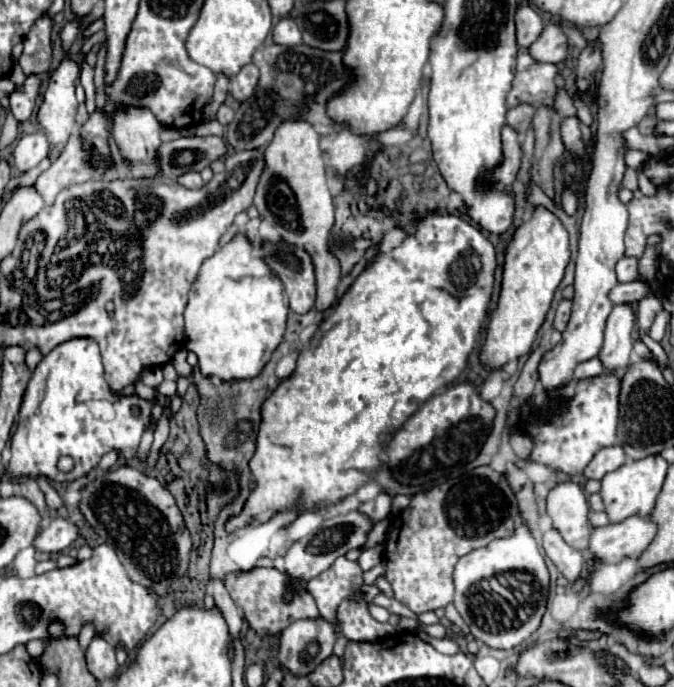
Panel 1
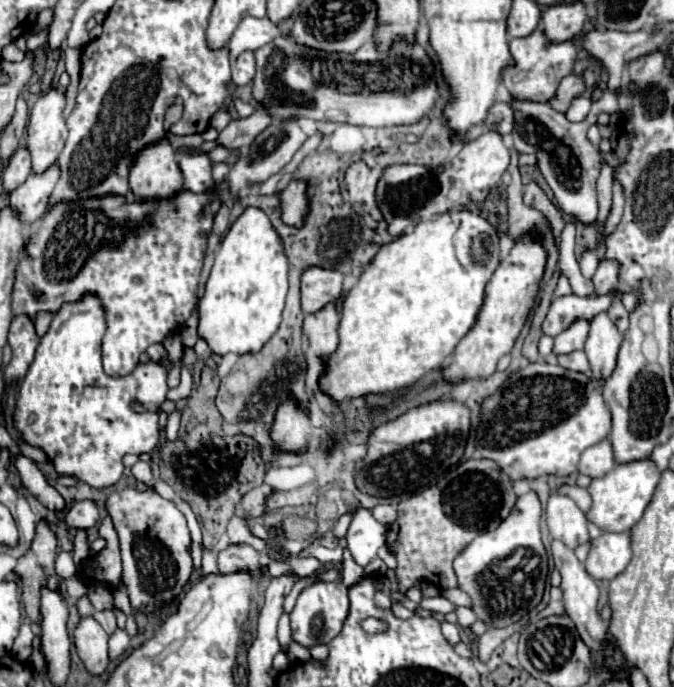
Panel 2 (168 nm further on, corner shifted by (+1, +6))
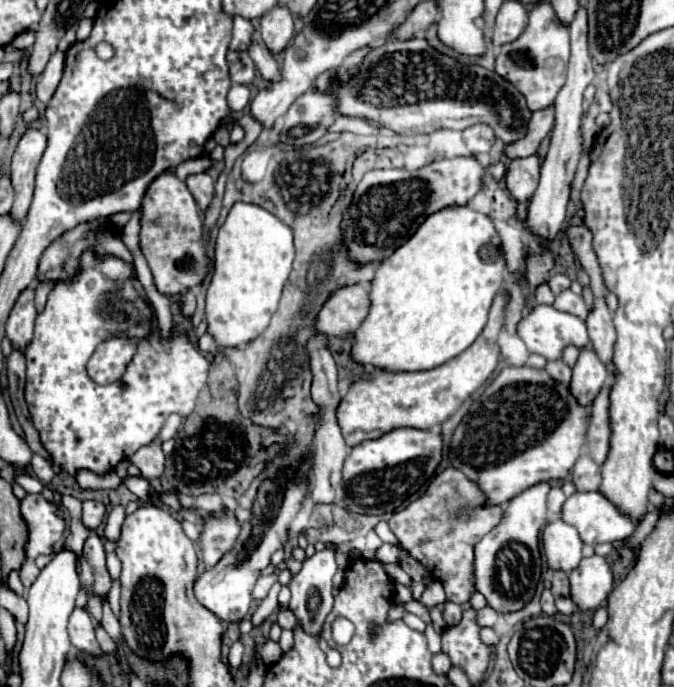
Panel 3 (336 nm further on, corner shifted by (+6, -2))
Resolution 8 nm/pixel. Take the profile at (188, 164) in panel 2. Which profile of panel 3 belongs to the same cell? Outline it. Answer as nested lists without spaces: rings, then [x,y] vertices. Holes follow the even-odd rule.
[[[199,172],[199,174],[187,176],[185,182],[187,182],[187,188],[193,194],[199,210],[203,212],[209,206],[211,198],[213,198],[213,184],[215,184],[215,180],[207,172]]]

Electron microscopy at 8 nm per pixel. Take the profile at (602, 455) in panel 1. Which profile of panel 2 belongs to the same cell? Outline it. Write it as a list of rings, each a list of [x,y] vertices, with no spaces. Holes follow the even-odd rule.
[[[602,440],[594,446],[590,446],[588,450],[584,450],[584,454],[580,456],[578,462],[578,472],[586,474],[590,478],[598,478],[608,474],[614,468],[614,454],[612,454],[612,446],[608,440]]]

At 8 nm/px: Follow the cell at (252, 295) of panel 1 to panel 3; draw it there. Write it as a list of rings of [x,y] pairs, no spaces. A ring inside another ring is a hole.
[[[237,202],[231,208],[225,224],[219,228],[219,236],[215,242],[215,268],[205,298],[207,334],[215,338],[217,346],[237,348],[241,344],[249,344],[269,326],[271,316],[277,312],[281,290],[289,278],[293,256],[295,256],[295,248],[293,248],[291,228],[285,226],[279,218],[275,218],[271,212],[263,210],[257,204]]]

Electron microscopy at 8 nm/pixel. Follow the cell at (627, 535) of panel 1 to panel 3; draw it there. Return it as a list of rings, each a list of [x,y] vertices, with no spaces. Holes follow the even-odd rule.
[[[591,556],[581,560],[581,568],[569,572],[571,598],[581,610],[593,610],[601,606],[613,590],[611,566],[605,556]]]

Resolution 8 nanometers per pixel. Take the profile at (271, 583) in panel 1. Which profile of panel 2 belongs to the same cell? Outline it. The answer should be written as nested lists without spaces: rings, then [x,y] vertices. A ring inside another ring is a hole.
[[[230,544],[218,554],[218,570],[230,574],[236,570],[252,570],[256,574],[262,568],[260,554],[248,544]]]

